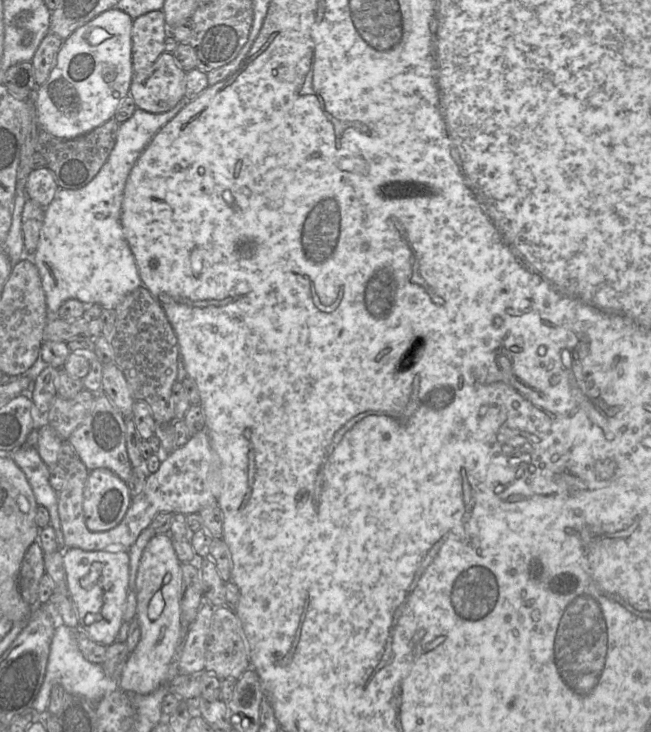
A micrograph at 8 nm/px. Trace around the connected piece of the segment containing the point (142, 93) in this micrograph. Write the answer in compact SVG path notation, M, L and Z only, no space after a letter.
M163 52L157 60L134 73L130 96L136 107L150 113L171 110L185 95L186 72L172 53Z

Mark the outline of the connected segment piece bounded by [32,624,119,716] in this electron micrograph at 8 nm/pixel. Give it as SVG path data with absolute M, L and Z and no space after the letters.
M62 624L55 627L45 678L33 702L32 710L37 716L47 712L51 689L55 684L60 684L67 693L84 697L95 706L104 696L119 689L118 683L119 680L110 678L105 674L102 665L91 663L84 658L72 636L71 628Z

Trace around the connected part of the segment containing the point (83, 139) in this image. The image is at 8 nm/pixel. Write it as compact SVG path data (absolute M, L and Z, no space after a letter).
M115 118L94 130L73 139L61 139L41 129L38 135L37 152L43 155L59 188L79 189L87 185L100 171L115 146L120 123Z

